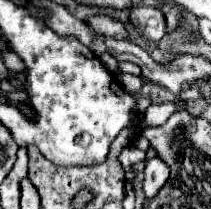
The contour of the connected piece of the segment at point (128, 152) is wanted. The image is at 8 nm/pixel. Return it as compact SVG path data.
M134 144L128 146L124 152L120 152L120 162L122 162L124 172L128 174L128 178L132 178L132 170L130 170L132 164L136 164L140 160L144 160L144 152L140 152Z

